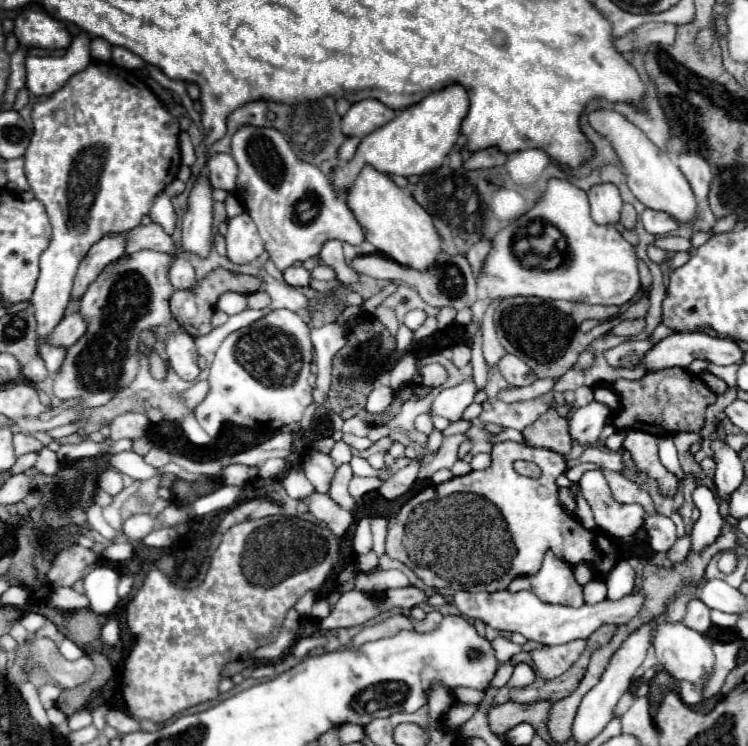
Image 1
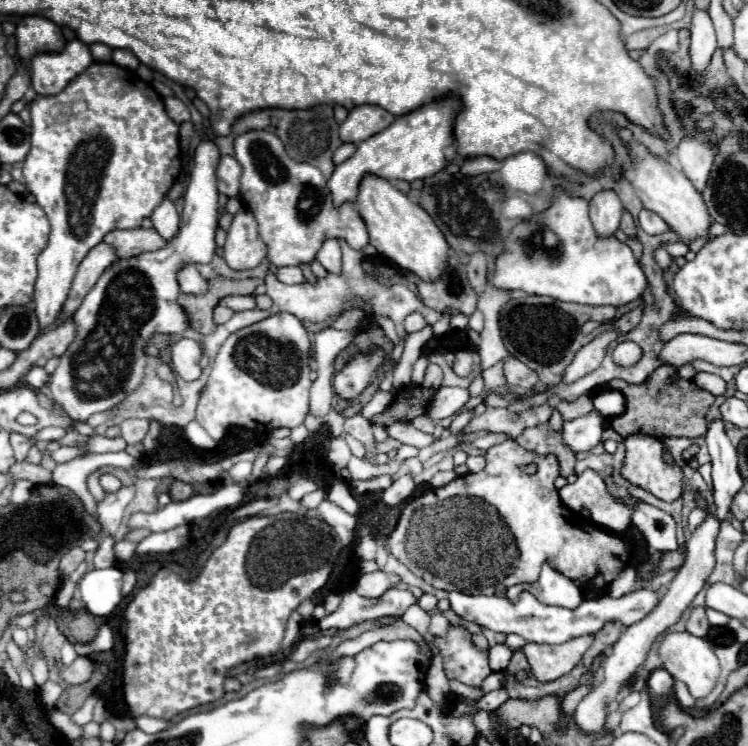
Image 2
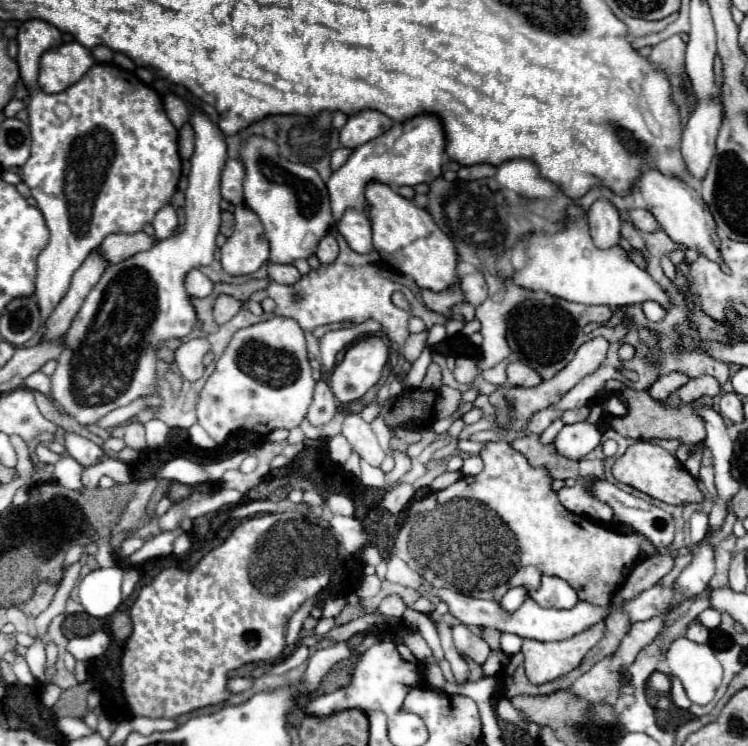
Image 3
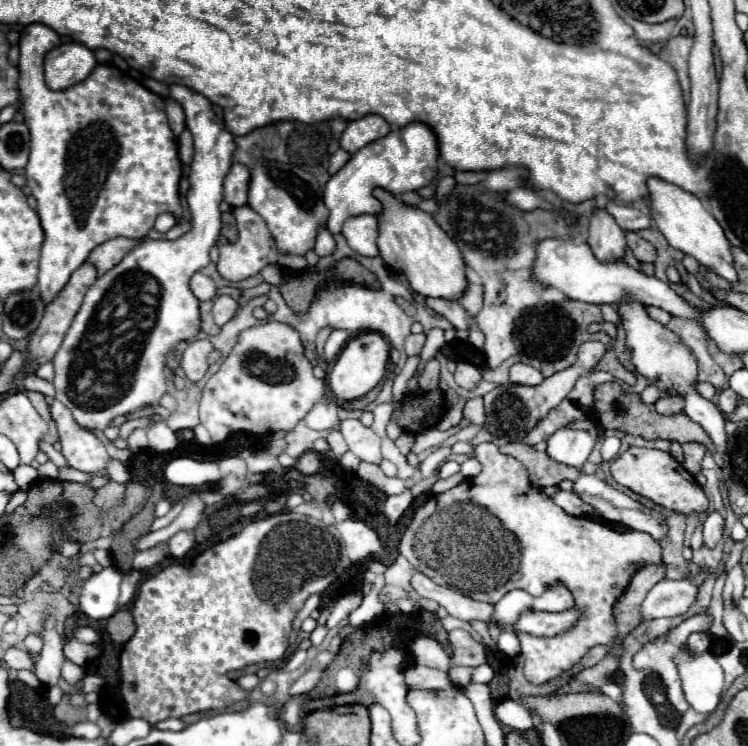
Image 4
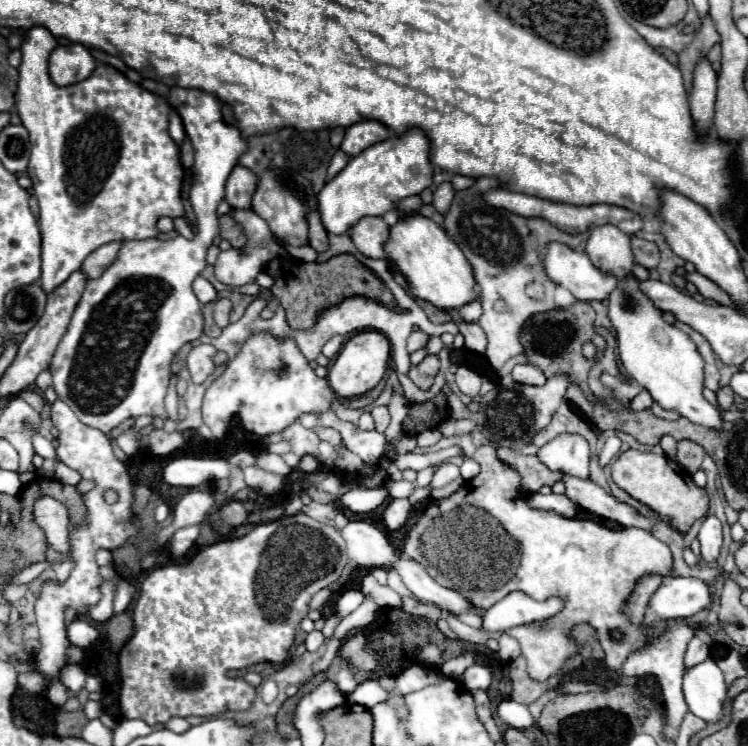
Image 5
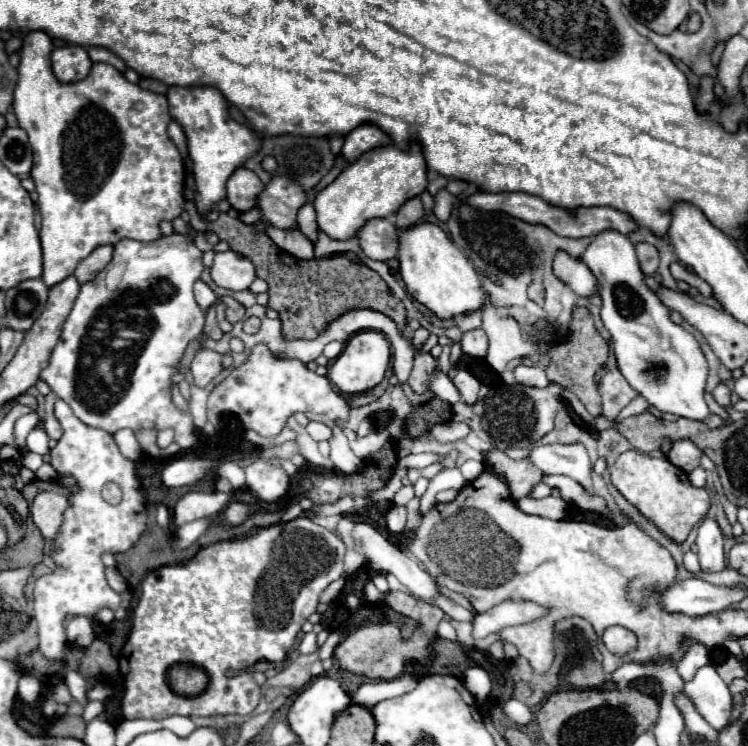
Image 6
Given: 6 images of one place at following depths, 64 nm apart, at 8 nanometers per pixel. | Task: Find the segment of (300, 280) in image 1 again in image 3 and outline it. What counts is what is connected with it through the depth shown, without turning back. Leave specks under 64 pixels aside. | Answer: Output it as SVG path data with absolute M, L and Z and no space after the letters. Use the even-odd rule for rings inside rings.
M268 264L268 276L278 284L296 284L302 278L296 266L282 266L282 264Z

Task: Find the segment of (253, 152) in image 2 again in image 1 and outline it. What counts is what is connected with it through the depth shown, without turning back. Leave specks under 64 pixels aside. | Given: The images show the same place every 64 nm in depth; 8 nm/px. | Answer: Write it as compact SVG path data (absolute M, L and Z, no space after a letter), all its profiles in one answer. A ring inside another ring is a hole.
M240 126L232 136L230 148L232 158L238 164L236 196L244 200L248 214L256 222L266 244L270 260L280 272L294 262L316 256L322 244L332 238L348 244L364 242L364 232L346 206L346 198L336 194L326 174L294 154L282 132L276 128Z

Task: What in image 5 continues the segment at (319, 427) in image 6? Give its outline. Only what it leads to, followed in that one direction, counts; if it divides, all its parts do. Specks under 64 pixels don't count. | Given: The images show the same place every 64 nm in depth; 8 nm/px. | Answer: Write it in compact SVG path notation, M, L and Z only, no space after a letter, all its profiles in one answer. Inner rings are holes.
M318 428L316 432L318 432L318 436L320 436L322 440L330 442L332 446L342 446L342 436L340 436L338 430L334 430L334 428Z

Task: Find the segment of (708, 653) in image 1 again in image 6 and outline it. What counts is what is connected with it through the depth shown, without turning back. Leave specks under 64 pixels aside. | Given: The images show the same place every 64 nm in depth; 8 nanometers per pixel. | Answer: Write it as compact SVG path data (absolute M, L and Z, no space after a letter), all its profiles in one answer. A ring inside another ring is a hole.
M712 664L698 668L694 678L684 684L684 694L712 728L724 730L728 726L732 696Z

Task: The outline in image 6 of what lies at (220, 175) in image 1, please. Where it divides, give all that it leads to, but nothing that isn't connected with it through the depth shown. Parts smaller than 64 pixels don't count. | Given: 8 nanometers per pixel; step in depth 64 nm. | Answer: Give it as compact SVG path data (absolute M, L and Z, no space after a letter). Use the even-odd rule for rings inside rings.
M236 168L236 172L228 178L228 202L238 212L248 212L256 206L256 196L262 192L264 184L260 178L248 168Z

